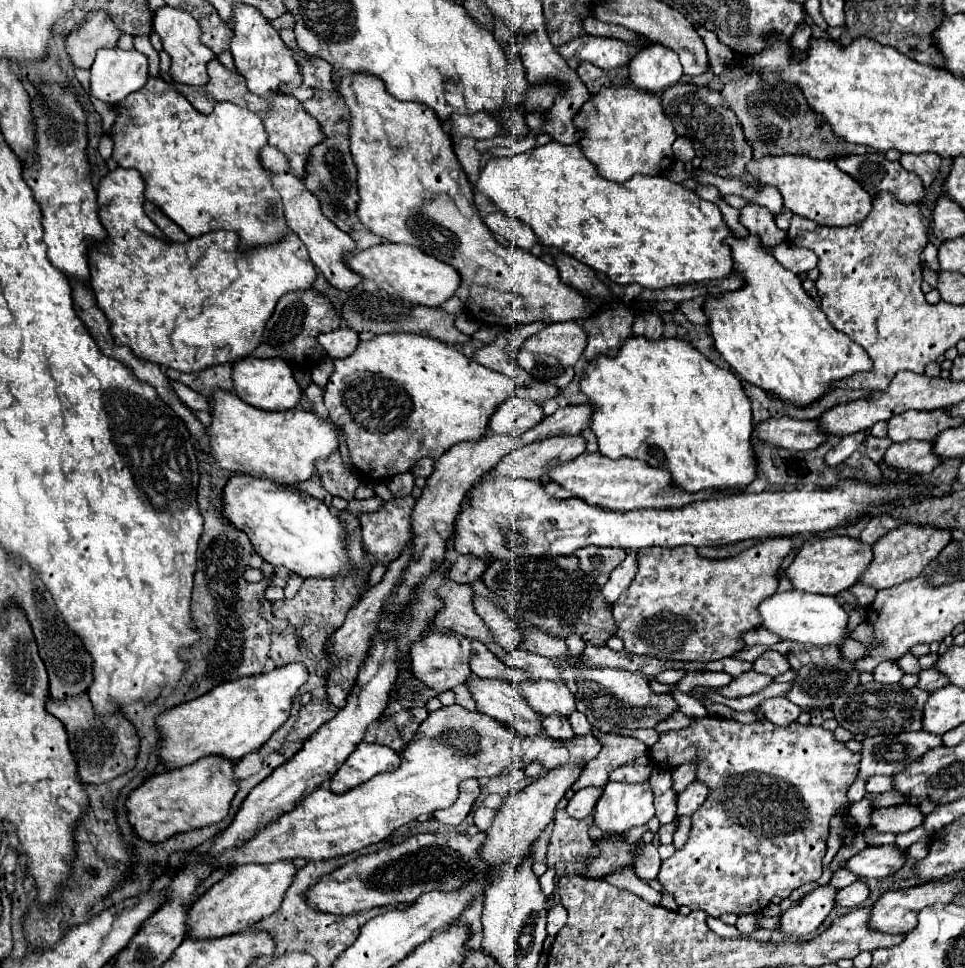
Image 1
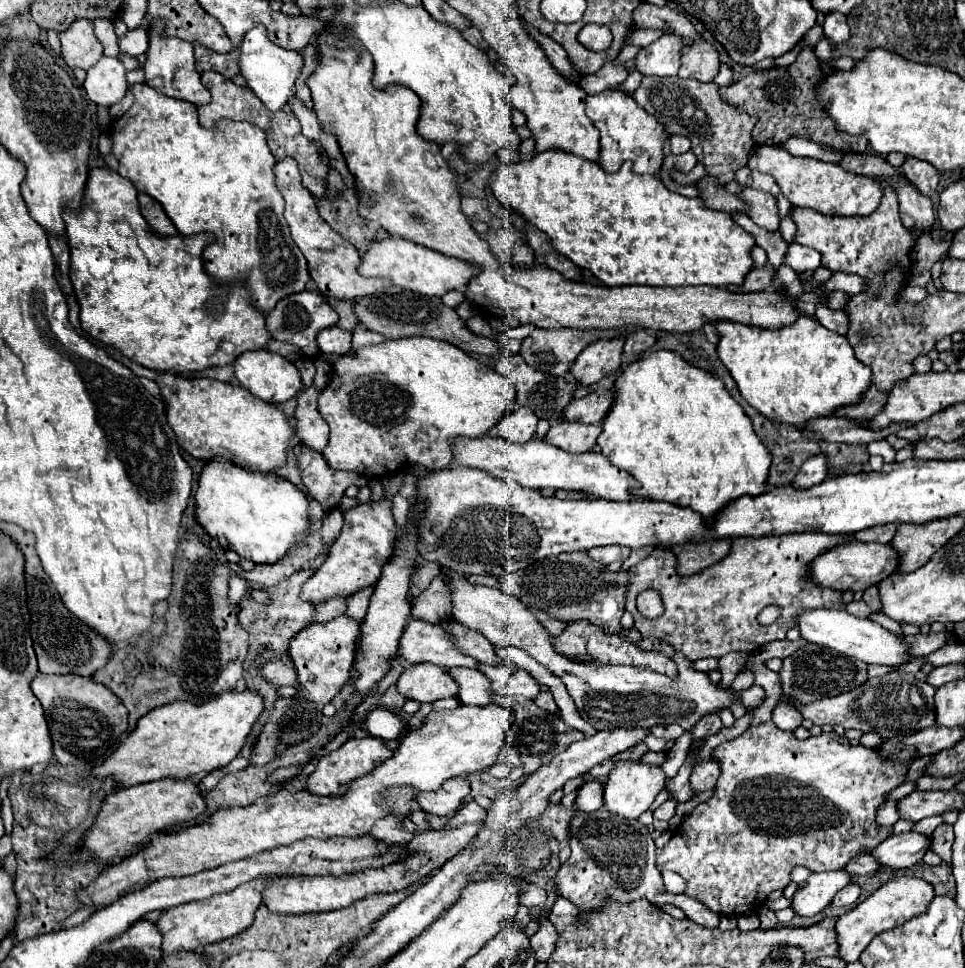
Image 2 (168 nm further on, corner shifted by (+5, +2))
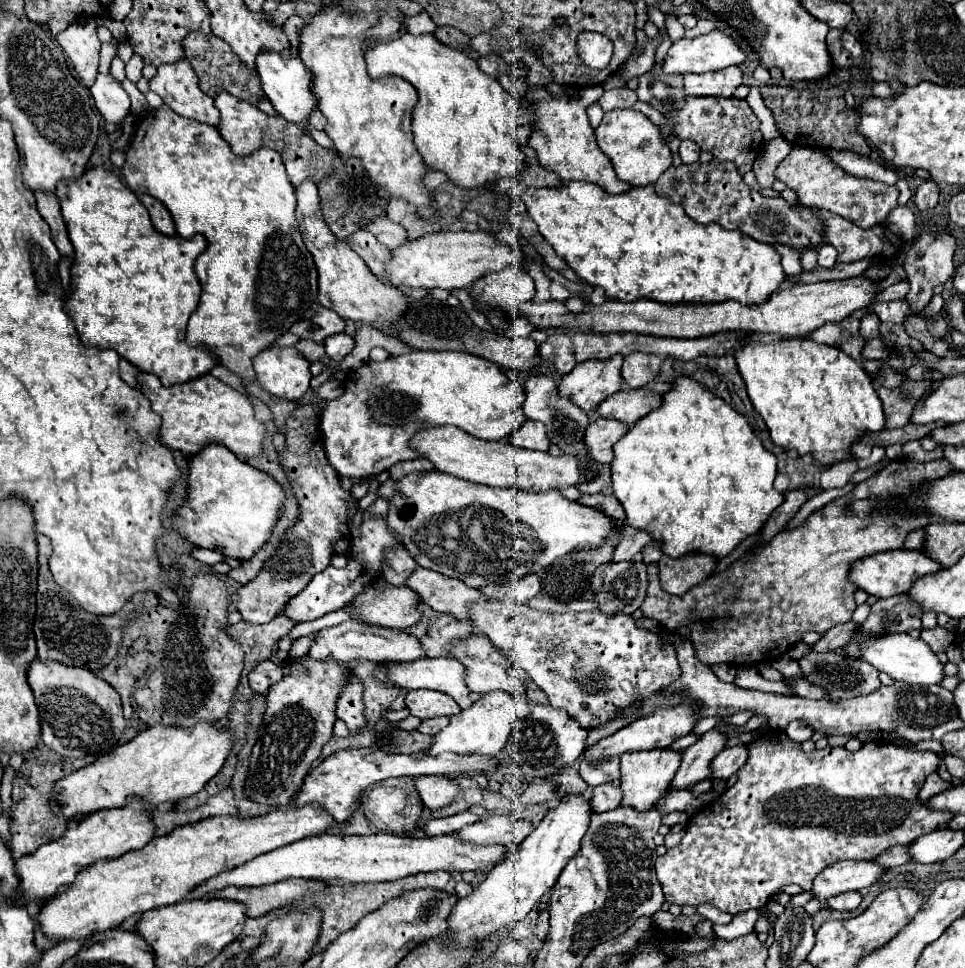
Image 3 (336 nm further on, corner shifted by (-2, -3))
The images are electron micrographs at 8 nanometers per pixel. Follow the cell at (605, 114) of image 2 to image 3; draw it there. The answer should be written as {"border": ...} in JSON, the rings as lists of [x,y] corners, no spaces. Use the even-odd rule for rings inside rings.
{"border":[[[612,109],[604,113],[602,123],[596,129],[598,147],[610,157],[616,175],[632,185],[654,183],[660,173],[672,165],[672,155],[664,143],[658,127],[640,111],[634,109]]]}

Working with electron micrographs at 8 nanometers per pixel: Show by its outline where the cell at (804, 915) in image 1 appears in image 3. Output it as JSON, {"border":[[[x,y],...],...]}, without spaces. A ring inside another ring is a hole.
{"border":[[[840,861],[826,867],[812,883],[812,897],[820,901],[822,909],[828,909],[828,899],[846,891],[860,891],[876,883],[886,869],[880,869],[874,861]]]}

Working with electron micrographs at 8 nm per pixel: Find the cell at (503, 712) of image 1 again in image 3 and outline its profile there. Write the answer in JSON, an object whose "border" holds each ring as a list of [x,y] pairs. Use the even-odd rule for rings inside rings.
{"border":[[[424,657],[424,659],[418,659],[418,661],[412,661],[412,663],[392,663],[392,665],[382,665],[376,673],[376,677],[380,681],[386,681],[386,683],[392,683],[392,685],[398,685],[398,687],[404,687],[404,689],[434,689],[434,691],[442,691],[442,693],[448,693],[450,697],[456,699],[456,703],[462,707],[462,709],[468,709],[472,705],[472,699],[470,699],[470,691],[464,683],[464,667],[460,661],[456,659],[446,659],[446,657],[440,657],[440,659],[430,659],[430,657]]]}

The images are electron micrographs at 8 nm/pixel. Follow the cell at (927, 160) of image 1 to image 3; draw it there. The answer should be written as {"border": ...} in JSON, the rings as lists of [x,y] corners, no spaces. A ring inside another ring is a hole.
{"border":[[[926,179],[920,187],[918,187],[918,191],[916,191],[916,195],[914,195],[914,203],[916,203],[916,207],[920,209],[920,211],[928,211],[928,209],[932,209],[936,203],[938,203],[938,185],[932,181],[932,179]]]}

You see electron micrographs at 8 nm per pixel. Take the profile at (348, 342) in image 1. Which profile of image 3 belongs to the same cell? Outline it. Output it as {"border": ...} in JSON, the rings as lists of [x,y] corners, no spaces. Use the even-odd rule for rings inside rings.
{"border":[[[338,333],[338,335],[332,335],[324,341],[324,347],[326,347],[326,353],[330,359],[334,361],[342,361],[352,349],[354,349],[354,339],[346,333]]]}

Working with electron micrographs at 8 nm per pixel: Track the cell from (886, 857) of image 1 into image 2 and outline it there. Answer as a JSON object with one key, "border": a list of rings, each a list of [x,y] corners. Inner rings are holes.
{"border":[[[905,832],[905,834],[893,834],[887,840],[883,840],[875,850],[873,856],[893,870],[915,866],[923,860],[925,852],[931,846],[931,838],[917,834],[917,832]]]}

